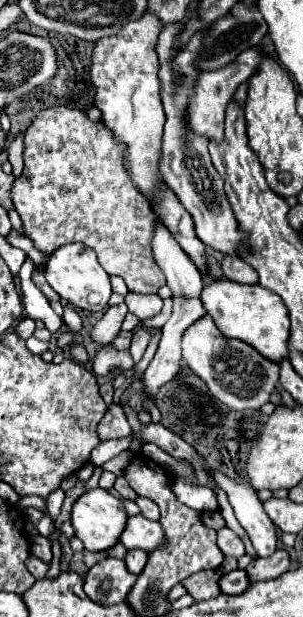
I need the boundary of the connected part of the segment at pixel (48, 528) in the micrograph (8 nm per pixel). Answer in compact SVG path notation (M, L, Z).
M44 514L43 517L36 524L38 532L47 538L49 538L56 530L53 520L48 514Z

